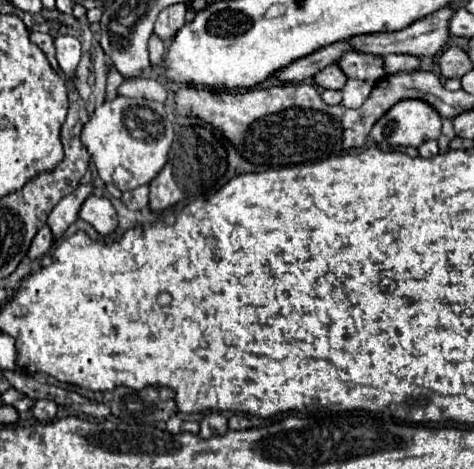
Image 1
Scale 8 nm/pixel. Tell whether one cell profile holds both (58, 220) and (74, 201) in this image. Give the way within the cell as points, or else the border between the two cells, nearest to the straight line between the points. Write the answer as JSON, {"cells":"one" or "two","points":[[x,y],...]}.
{"cells":"one","points":[[55,217]]}

